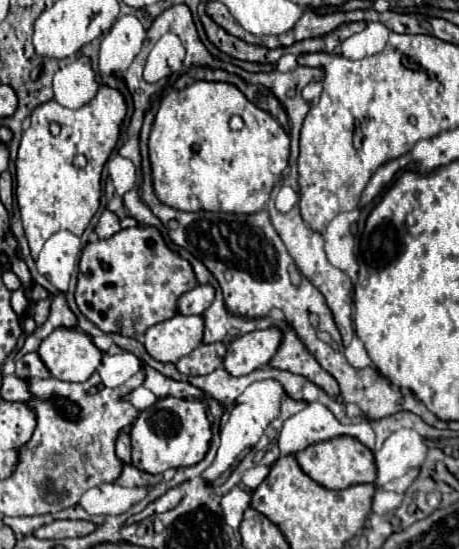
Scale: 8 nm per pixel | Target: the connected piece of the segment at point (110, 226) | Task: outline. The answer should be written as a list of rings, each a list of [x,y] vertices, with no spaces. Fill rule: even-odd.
[[[105,210],[105,212],[101,214],[101,218],[99,218],[97,228],[95,228],[97,236],[99,236],[99,238],[111,238],[111,236],[113,236],[115,232],[119,232],[119,230],[121,230],[121,226],[119,226],[117,214],[111,212],[111,210]]]

